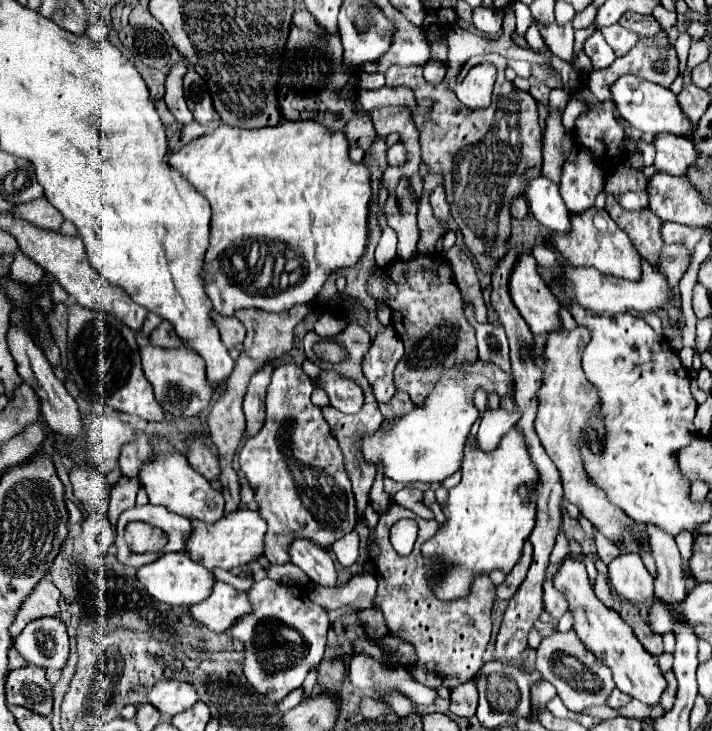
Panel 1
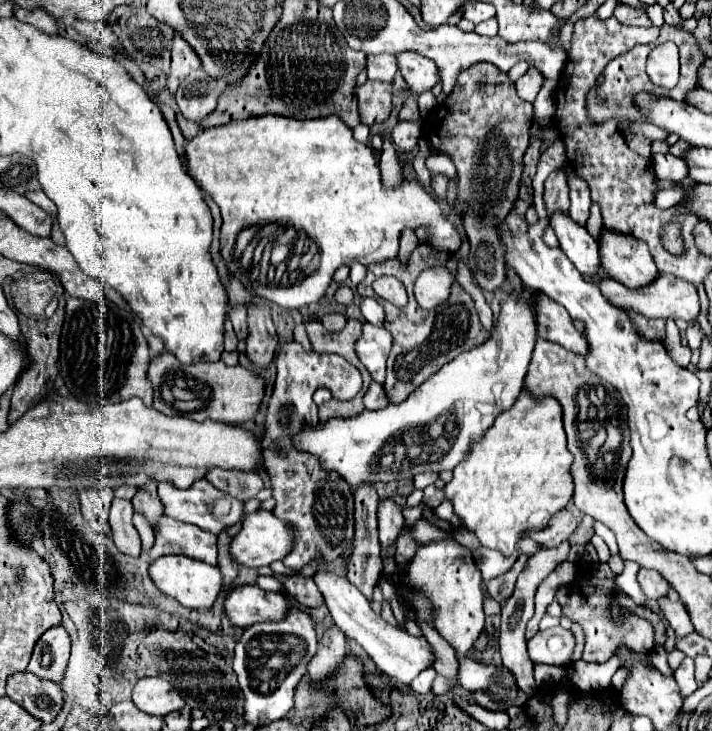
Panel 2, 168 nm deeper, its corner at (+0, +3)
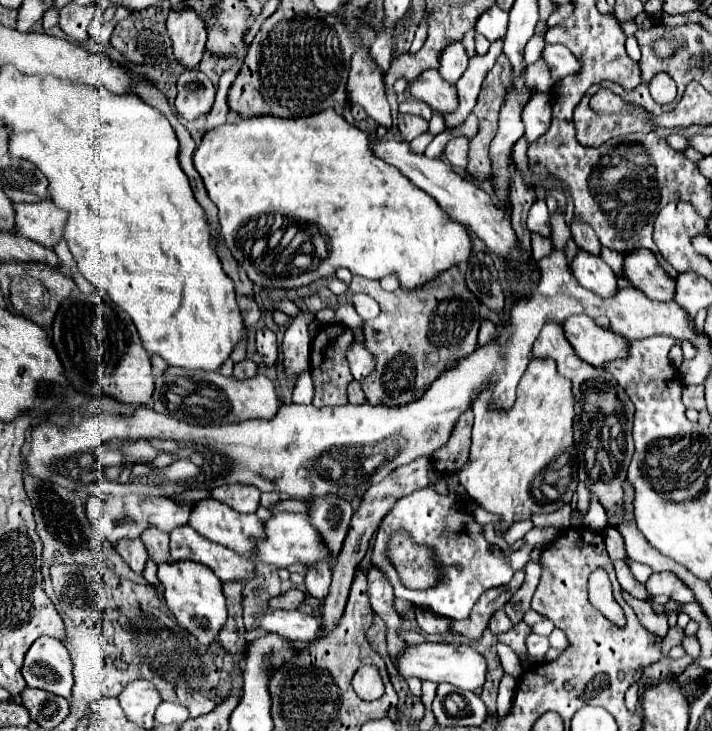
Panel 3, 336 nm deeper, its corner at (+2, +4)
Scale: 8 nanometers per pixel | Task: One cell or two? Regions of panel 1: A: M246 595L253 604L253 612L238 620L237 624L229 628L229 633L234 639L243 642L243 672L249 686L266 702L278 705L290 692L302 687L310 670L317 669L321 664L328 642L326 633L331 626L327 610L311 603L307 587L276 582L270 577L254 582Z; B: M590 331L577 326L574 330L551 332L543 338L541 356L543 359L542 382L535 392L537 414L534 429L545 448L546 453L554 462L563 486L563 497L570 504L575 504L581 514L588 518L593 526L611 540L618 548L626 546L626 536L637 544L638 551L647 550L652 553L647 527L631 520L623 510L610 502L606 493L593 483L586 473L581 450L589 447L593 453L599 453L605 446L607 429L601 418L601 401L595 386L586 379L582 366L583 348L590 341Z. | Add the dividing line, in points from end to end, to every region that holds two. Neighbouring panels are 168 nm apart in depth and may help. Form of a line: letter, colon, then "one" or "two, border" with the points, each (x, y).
A: one
B: one

